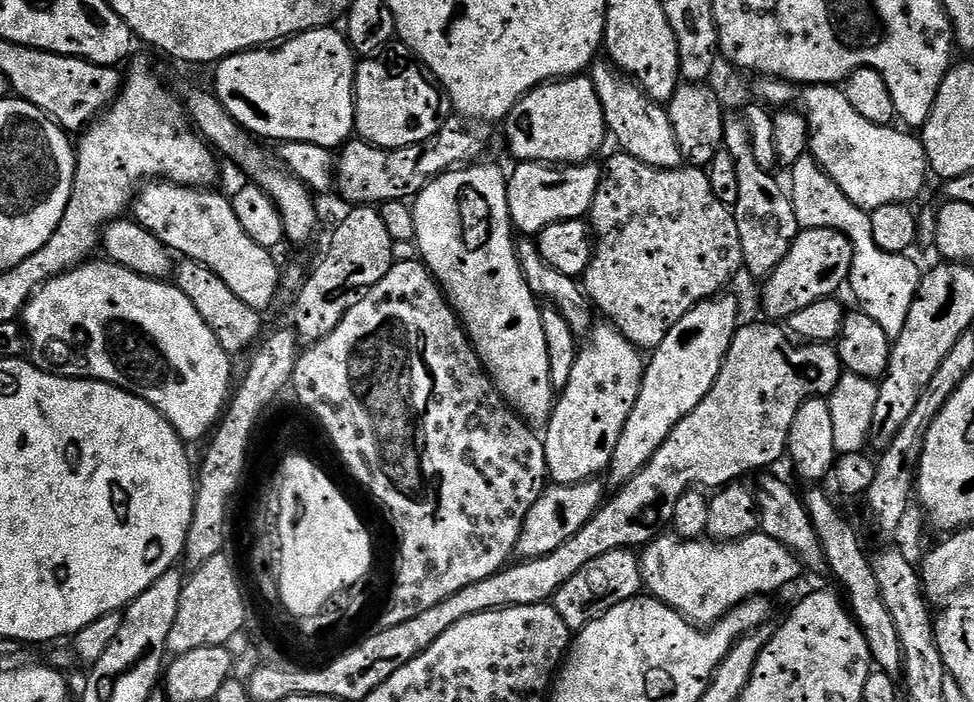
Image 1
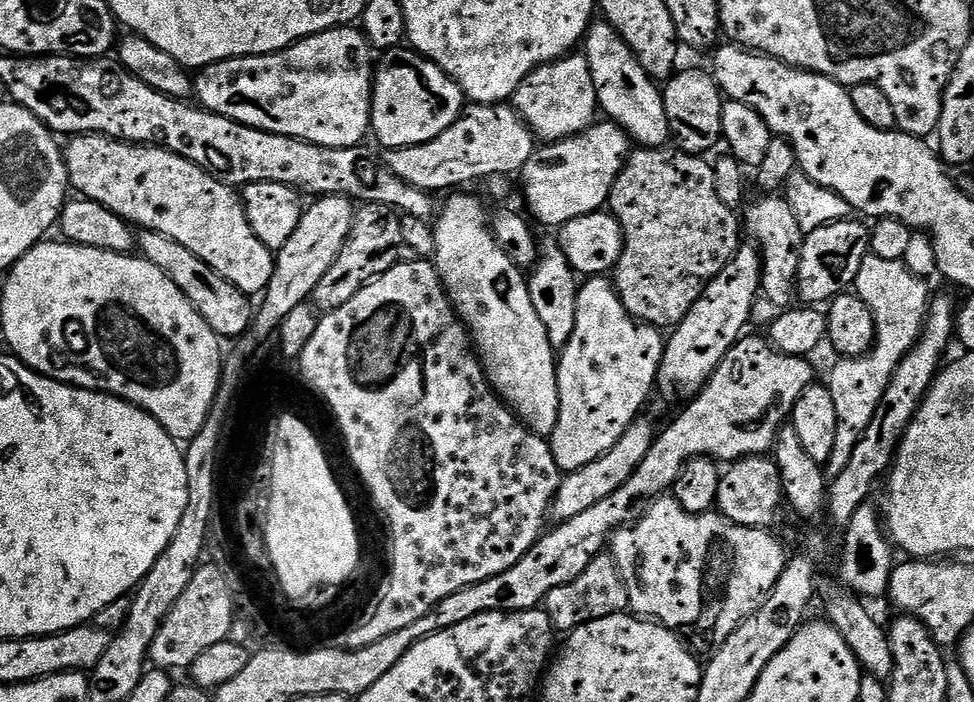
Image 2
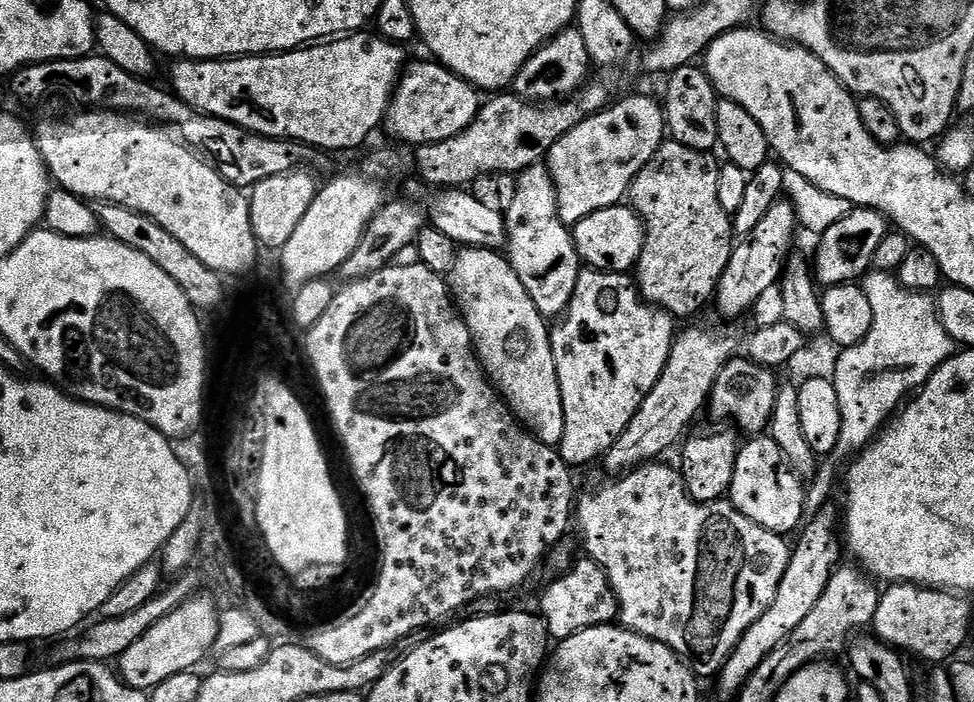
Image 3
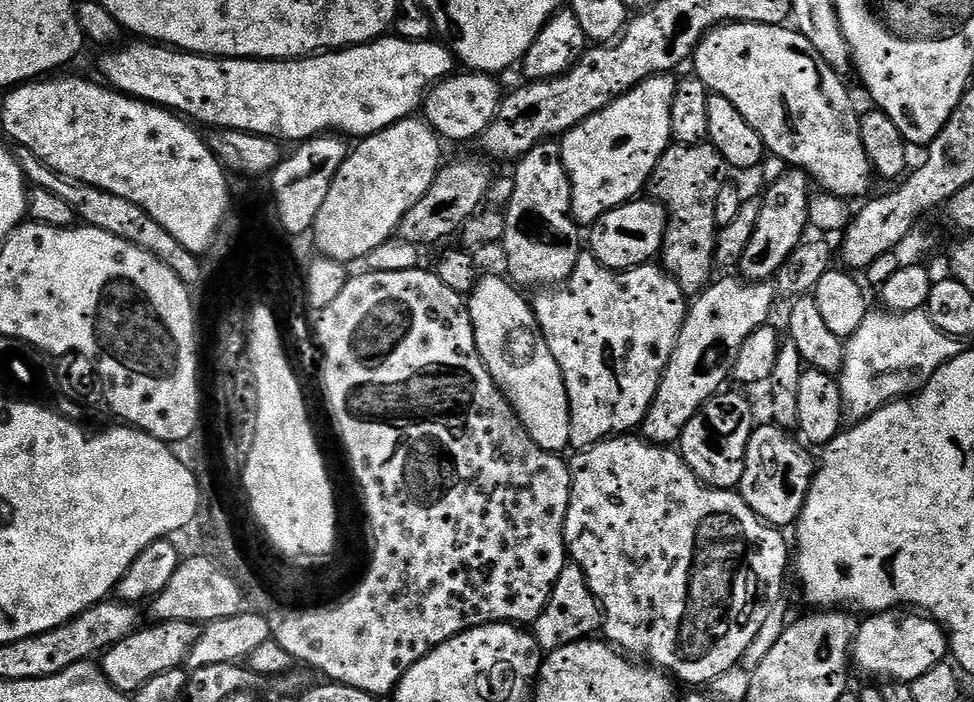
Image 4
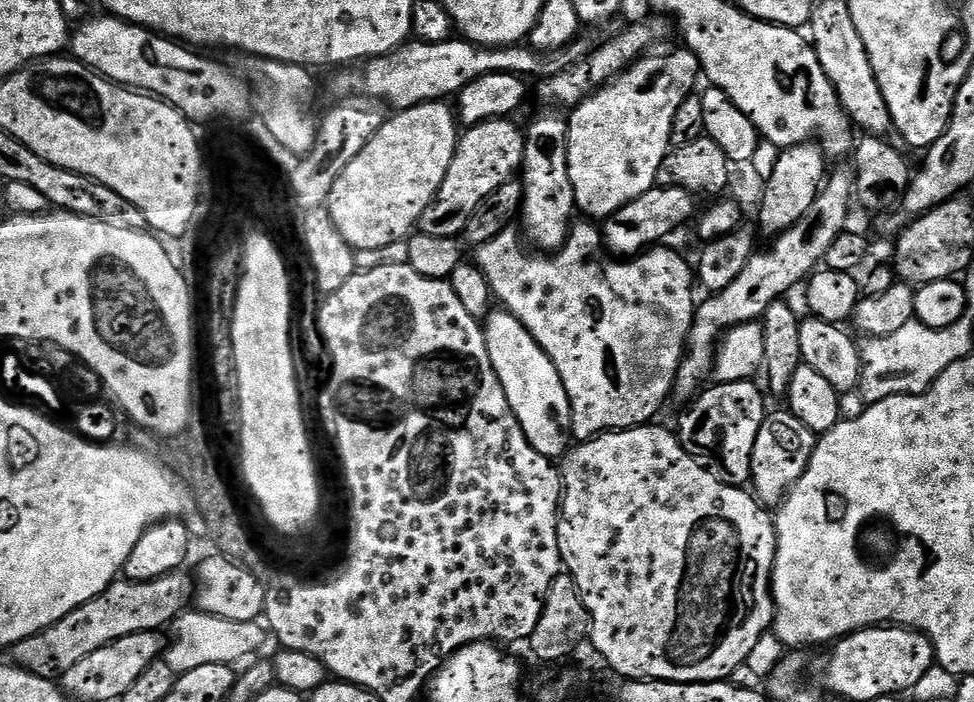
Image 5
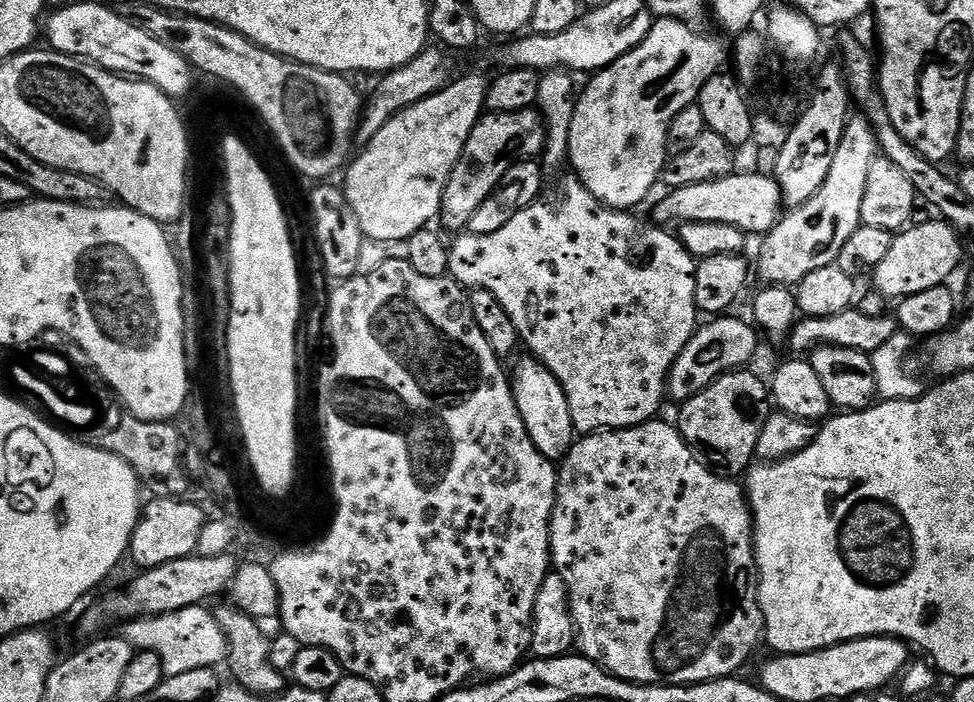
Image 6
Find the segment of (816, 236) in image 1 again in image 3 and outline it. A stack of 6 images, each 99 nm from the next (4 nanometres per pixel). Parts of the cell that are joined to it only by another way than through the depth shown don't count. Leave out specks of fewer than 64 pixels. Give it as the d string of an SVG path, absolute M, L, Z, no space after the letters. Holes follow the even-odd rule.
M853 207L841 220L834 222L830 230L819 233L820 249L816 252L814 276L821 285L851 284L859 281L872 268L874 250L878 250L878 242L888 235L889 221L874 209Z

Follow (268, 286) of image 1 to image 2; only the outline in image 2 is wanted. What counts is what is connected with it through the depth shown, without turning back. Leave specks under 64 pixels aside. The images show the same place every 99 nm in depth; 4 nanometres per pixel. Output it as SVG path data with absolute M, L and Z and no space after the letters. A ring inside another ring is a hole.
M99 134L74 136L67 143L68 148L66 144L63 154L64 165L68 168L68 182L75 191L76 188L80 191L77 193L83 199L106 206L106 210L118 214L137 229L166 234L166 238L186 246L190 254L198 254L198 258L206 262L210 270L222 274L226 282L238 286L238 290L242 290L250 298L267 292L268 283L274 274L276 257L266 246L262 246L262 242L258 242L258 238L254 238L254 230L250 230L250 222L244 213L243 199L237 193L235 196L232 193L235 191L229 185L215 180L194 162L163 146L126 144L122 140Z

